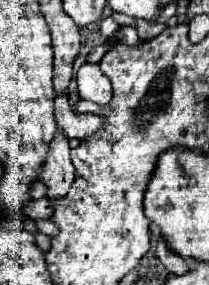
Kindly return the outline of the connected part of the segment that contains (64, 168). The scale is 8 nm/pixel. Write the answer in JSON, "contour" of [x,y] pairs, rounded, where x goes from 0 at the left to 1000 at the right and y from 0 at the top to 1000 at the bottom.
{"contour":[[[273,456],[263,484],[234,505],[234,533],[215,547],[215,568],[196,575],[196,632],[225,646],[225,695],[301,688],[330,653],[349,646],[359,589],[330,554],[330,484]]]}

